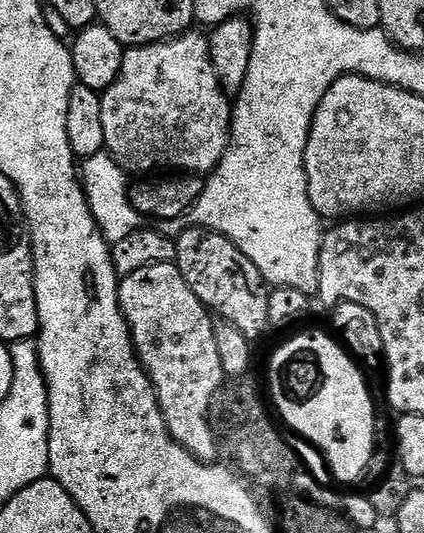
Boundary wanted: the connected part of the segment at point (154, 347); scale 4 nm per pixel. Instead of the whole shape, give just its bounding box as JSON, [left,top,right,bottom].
[118,262,227,462]

